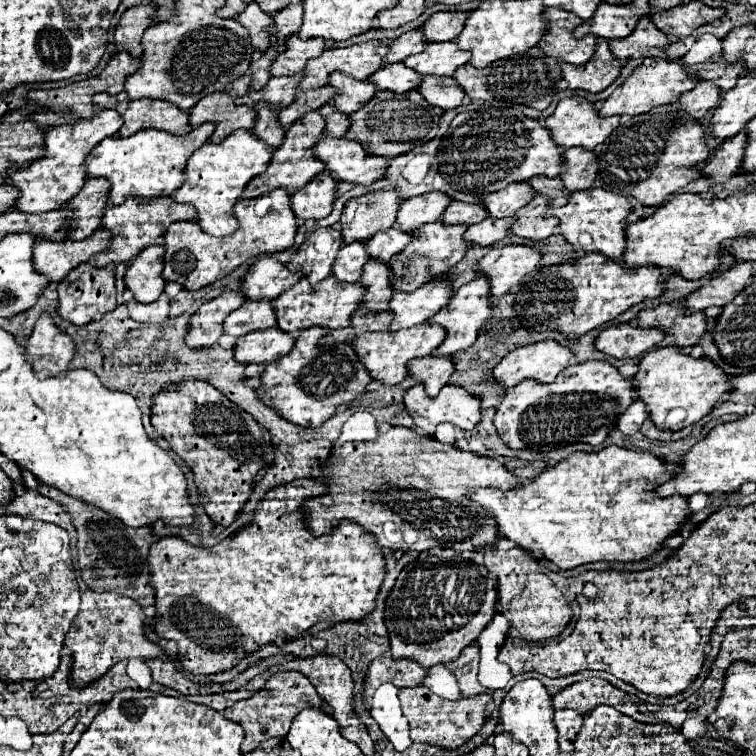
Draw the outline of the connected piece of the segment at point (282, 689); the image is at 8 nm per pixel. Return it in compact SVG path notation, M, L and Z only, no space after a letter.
M281 671L275 673L267 679L265 687L255 691L251 697L241 699L237 703L233 703L233 707L227 707L225 711L221 711L227 719L243 725L245 729L245 739L241 745L241 751L253 751L261 741L267 741L271 737L285 737L289 731L289 725L293 721L293 717L307 709L307 707L321 707L321 697L315 691L315 687L311 685L311 681L301 675L299 671Z

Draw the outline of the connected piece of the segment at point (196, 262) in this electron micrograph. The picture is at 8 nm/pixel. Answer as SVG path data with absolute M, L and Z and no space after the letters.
M273 189L267 195L255 199L241 199L235 203L233 211L235 219L239 221L239 227L227 237L211 237L203 233L195 221L173 223L165 233L163 279L177 281L185 289L195 291L215 283L217 279L223 279L251 257L283 251L293 245L297 223L289 207L289 193L285 189Z

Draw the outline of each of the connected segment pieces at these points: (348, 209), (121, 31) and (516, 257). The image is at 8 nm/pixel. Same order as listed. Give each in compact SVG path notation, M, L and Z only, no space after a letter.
M395 187L387 191L369 191L357 199L347 201L339 221L343 241L365 241L377 231L393 227L401 203L403 199Z
M137 5L127 9L121 19L119 25L115 27L115 45L117 49L127 51L131 57L141 57L143 49L141 49L141 35L143 31L153 23L151 15L155 13L155 5Z
M505 245L493 247L477 265L479 273L491 281L491 295L501 297L523 281L525 275L539 267L543 253L539 247L529 245Z

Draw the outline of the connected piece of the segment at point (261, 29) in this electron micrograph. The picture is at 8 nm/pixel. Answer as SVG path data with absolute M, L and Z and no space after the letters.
M255 1L249 3L245 7L245 11L235 17L235 21L239 21L249 31L251 45L255 49L263 51L263 49L269 47L269 25L271 25L271 17L265 11L261 11L261 7Z

